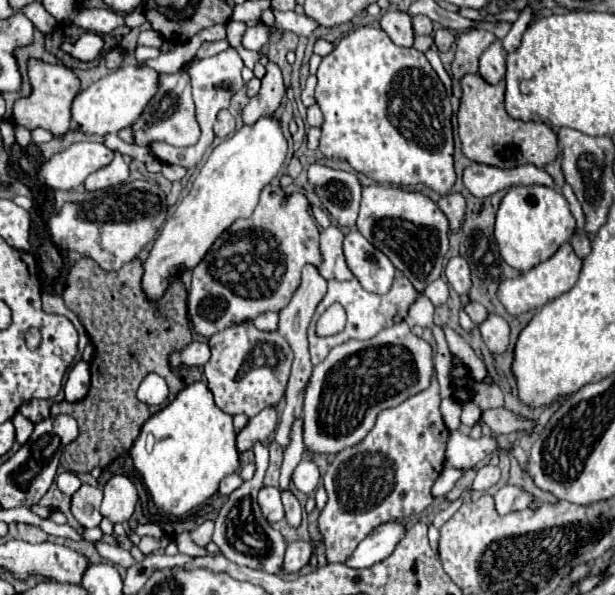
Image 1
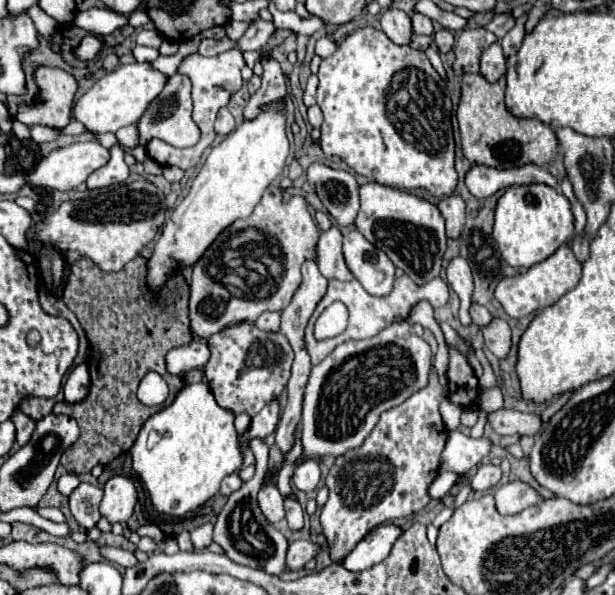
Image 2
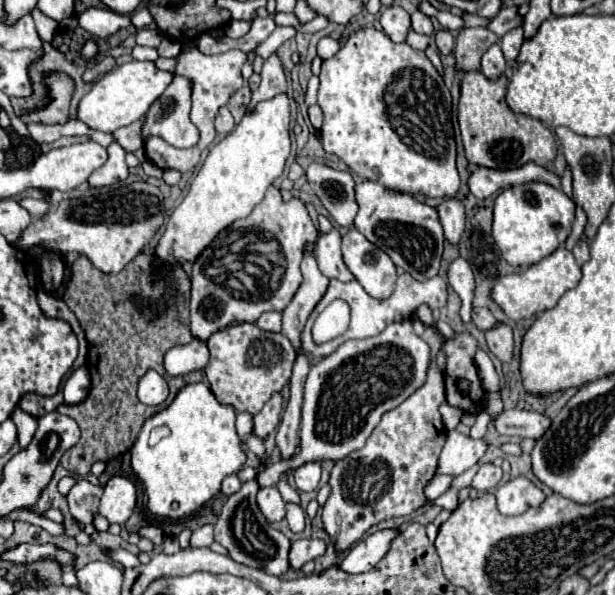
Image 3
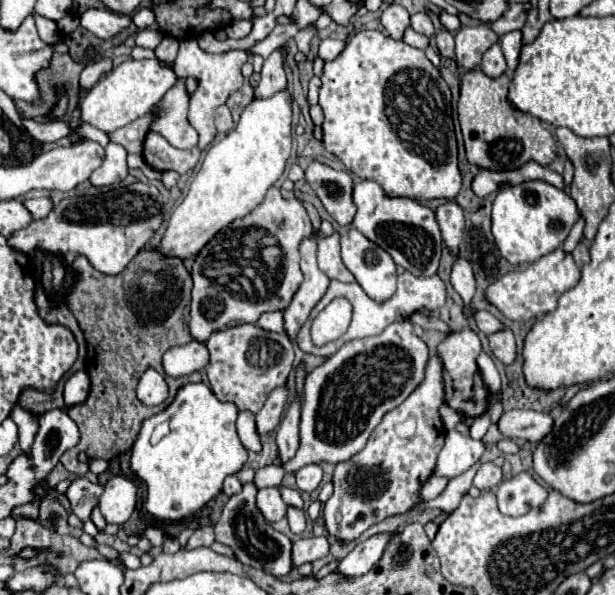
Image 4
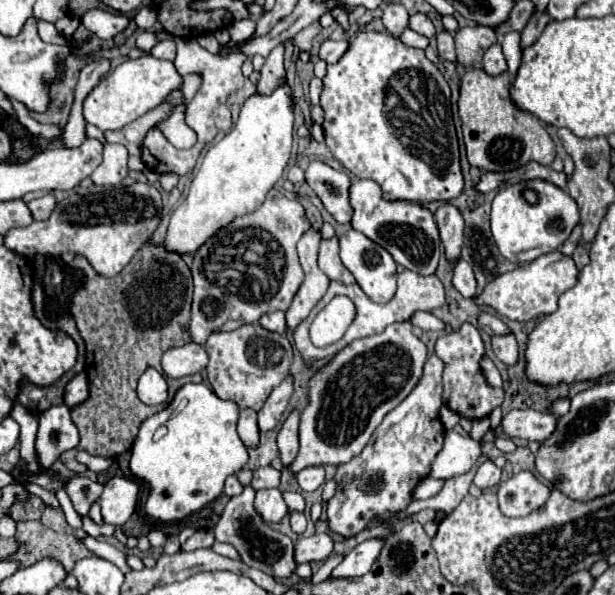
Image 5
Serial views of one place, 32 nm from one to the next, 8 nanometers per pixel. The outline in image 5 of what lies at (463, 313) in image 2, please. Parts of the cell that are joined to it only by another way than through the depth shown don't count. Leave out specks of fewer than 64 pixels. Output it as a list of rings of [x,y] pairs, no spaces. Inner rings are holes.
[[[458,260],[454,266],[454,276],[452,276],[454,288],[464,296],[464,298],[474,298],[476,294],[476,278],[472,272],[472,266],[466,260]]]

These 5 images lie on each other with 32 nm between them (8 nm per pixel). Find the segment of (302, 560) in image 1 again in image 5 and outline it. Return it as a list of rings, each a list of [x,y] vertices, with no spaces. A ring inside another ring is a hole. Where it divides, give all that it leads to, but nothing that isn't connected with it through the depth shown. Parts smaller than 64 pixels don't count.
[[[314,534],[310,538],[302,538],[294,544],[294,560],[296,564],[302,562],[316,562],[326,560],[332,552],[332,538],[330,534]]]

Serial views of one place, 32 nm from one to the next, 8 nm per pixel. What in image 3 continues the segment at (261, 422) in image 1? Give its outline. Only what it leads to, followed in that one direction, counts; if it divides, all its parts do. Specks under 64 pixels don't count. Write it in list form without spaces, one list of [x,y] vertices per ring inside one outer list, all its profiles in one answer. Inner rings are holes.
[[[274,394],[264,408],[254,416],[254,430],[252,434],[258,438],[266,438],[268,434],[272,434],[280,422],[280,412],[282,412],[282,396]]]

